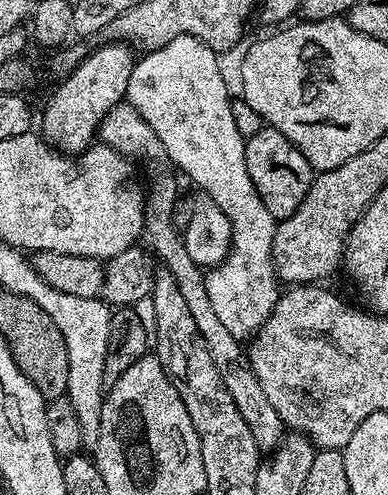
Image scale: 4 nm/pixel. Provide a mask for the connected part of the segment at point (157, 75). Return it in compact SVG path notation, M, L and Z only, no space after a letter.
M172 38L168 46L145 53L135 63L132 78L128 78L126 100L156 130L156 138L164 142L175 169L194 180L195 189L210 196L232 222L232 246L224 262L206 272L206 286L220 322L237 340L246 342L274 313L280 295L272 258L272 238L278 225L260 194L256 194L252 178L248 178L246 140L236 130L230 105L232 93L218 60L219 53L204 46L200 38Z

